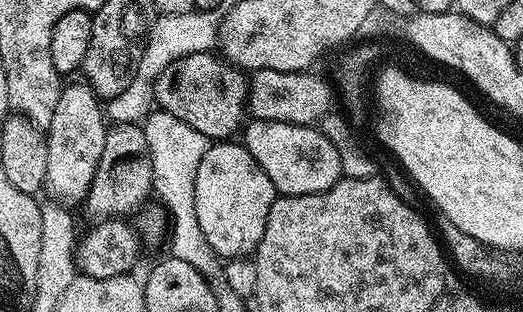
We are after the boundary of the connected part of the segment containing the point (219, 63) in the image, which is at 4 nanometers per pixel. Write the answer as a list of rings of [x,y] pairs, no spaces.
[[[202,51],[173,61],[155,78],[155,103],[158,110],[173,113],[177,121],[185,121],[197,133],[205,133],[207,139],[227,141],[244,126],[248,86],[248,76],[240,68],[218,54]]]

